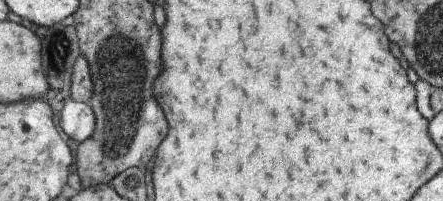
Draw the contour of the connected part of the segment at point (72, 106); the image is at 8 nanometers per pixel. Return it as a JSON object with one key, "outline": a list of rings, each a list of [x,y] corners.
{"outline":[[[66,101],[58,117],[58,125],[66,137],[83,142],[95,128],[95,117],[88,103]]]}

